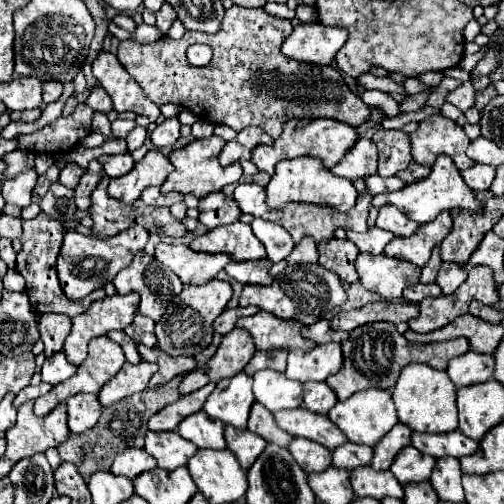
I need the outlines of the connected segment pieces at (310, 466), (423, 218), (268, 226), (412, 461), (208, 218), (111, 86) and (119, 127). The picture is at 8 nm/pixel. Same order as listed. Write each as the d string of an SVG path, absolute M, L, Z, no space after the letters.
M293 438L289 444L289 452L297 460L297 464L307 470L307 474L323 472L331 464L331 452L307 438Z
M439 154L439 158L435 160L435 164L431 168L431 174L427 178L423 178L419 182L411 182L397 192L377 194L377 196L373 196L371 204L375 208L381 208L385 204L397 206L399 210L403 210L403 214L407 214L411 220L415 220L419 224L431 222L443 210L461 208L461 210L469 210L469 212L479 212L479 206L481 206L481 202L475 198L475 192L471 192L471 188L463 182L457 166L451 162L451 158L447 154Z
M253 220L253 232L255 236L263 242L263 246L267 248L267 258L271 262L279 262L283 260L289 250L295 246L291 234L287 234L287 230L283 230L279 224L275 222L267 222L267 220Z
M405 446L395 456L391 464L391 472L401 484L423 482L423 480L429 480L433 466L435 466L435 458L427 454L419 454L419 450L415 450L413 446Z
M215 192L199 198L197 210L199 210L199 222L203 222L209 230L223 224L231 224L241 216L241 210L239 206L235 206L235 200L225 196L223 192Z
M99 52L93 60L93 76L97 78L97 84L111 96L117 112L129 110L135 114L145 114L151 122L159 118L159 108L145 98L139 84L127 74L115 54Z
M117 118L115 122L111 122L111 130L113 130L113 134L119 136L119 138L125 138L131 128L135 128L135 120L119 120L119 118Z

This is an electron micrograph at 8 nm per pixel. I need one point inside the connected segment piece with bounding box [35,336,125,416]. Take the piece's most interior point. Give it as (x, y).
(105, 359)

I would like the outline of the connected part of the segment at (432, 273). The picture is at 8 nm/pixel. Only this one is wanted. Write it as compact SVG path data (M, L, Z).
M435 246L433 248L433 252L431 252L431 258L429 258L429 262L423 266L423 270L421 270L421 282L423 284L429 284L429 282L435 282L435 278L437 278L437 272L439 272L439 266L441 266L441 254L439 254L439 246Z

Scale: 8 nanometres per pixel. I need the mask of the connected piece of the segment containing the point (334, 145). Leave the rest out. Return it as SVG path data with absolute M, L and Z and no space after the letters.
M289 120L285 126L283 126L283 134L271 144L259 144L255 146L255 152L251 154L251 162L267 172L267 174L273 174L275 172L275 164L285 160L285 158L299 158L299 156L315 156L315 158L321 158L323 160L323 166L327 168L333 168L341 158L343 154L353 146L353 142L357 140L357 132L355 128L343 124L343 122L337 122L337 120Z

